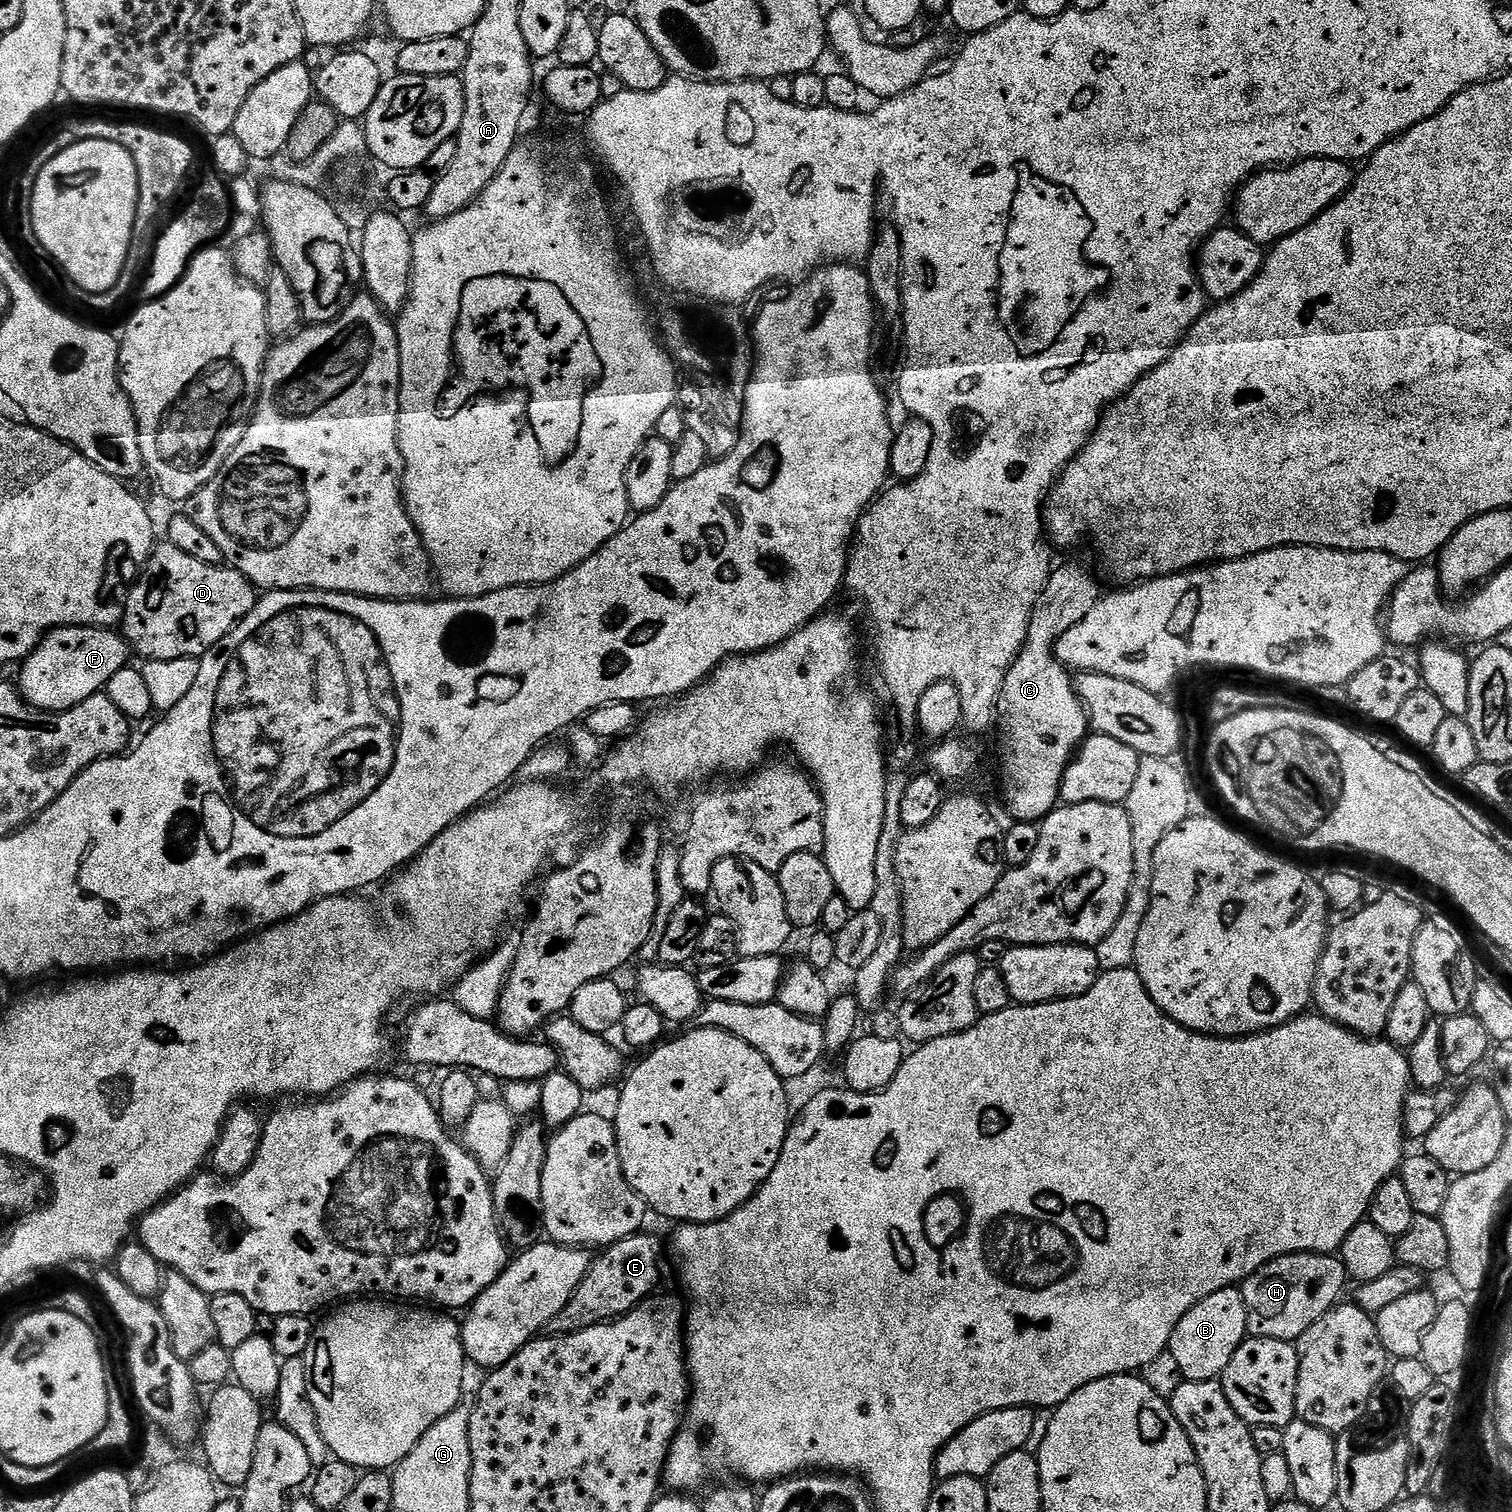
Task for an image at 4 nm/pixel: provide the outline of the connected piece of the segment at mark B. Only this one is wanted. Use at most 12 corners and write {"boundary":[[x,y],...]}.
{"boundary":[[1233,1286],[1190,1306],[1167,1352],[1185,1380],[1220,1380],[1247,1336]]}

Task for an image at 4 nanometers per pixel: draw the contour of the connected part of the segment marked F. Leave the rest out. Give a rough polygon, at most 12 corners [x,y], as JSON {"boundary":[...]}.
{"boundary":[[53,628],[19,665],[20,695],[65,712],[129,667],[110,628]]}

